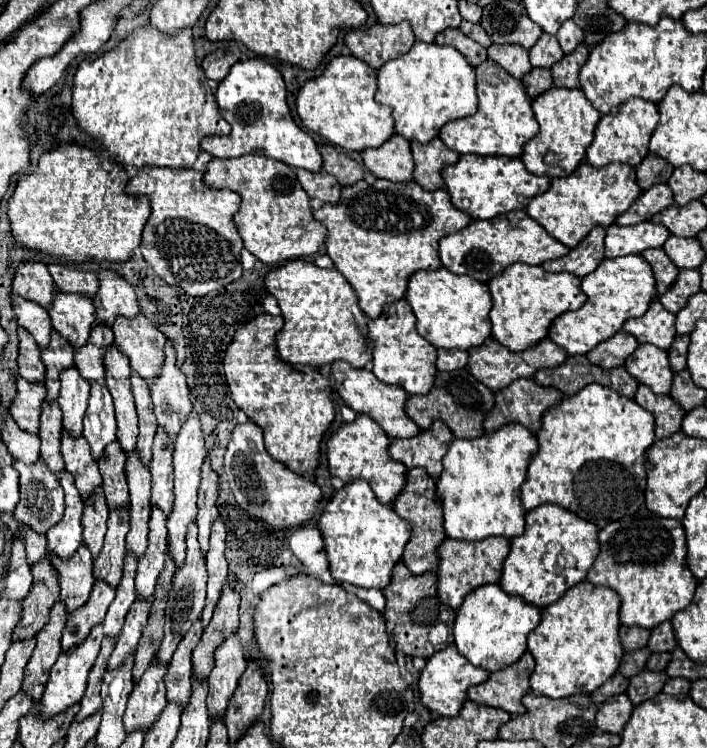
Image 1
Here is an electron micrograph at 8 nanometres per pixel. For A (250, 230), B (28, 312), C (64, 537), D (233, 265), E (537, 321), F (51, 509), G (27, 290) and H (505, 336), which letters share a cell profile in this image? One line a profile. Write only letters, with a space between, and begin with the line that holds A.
A
B
C
D
E H
F
G

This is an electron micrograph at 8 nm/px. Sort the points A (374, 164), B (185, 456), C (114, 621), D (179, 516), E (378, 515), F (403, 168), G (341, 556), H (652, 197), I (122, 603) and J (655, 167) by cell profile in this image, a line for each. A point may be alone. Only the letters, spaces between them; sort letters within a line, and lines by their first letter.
A F
B D
C I
E G
H
J

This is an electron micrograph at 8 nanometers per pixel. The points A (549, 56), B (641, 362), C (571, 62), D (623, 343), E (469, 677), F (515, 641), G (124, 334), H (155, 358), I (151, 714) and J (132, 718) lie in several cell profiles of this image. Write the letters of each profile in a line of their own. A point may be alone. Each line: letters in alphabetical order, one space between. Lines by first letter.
A
B
C
D
E
F
G H
I J

